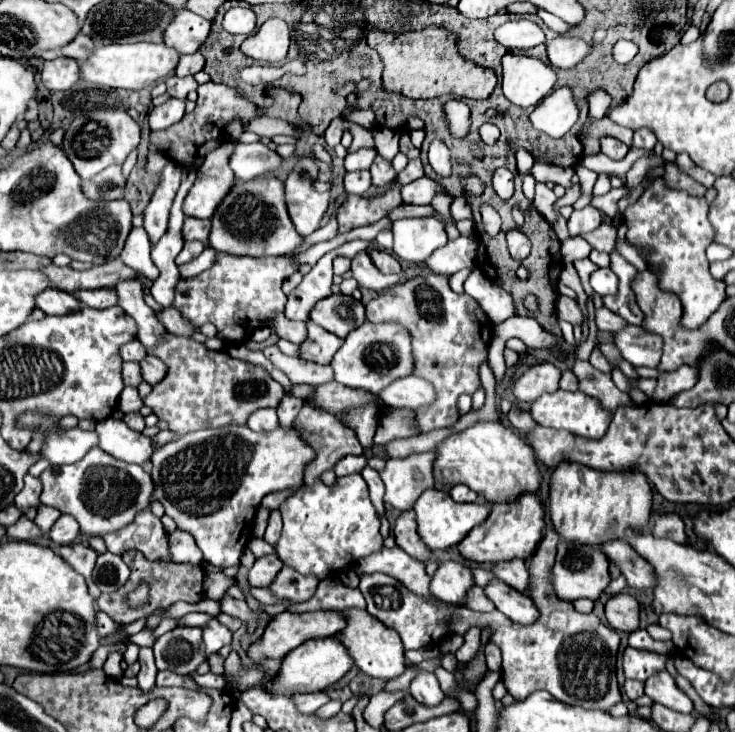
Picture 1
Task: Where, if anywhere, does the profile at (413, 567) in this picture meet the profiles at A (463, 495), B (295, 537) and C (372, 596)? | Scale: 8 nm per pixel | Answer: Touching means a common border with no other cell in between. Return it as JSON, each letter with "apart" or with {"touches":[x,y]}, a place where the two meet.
{"A":"apart","B":{"touches":[367,555]},"C":{"touches":[401,583]}}

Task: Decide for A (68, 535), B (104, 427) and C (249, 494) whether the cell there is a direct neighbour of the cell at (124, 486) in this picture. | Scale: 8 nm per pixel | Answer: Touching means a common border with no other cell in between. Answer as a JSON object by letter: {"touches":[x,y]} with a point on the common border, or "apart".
{"A":{"touches":[75,519]},"B":{"touches":[119,459]},"C":{"touches":[154,486]}}

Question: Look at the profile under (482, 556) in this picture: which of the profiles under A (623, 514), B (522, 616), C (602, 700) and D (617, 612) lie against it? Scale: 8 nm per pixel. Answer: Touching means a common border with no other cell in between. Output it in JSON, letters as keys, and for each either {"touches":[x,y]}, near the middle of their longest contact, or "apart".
{"A":{"touches":[546,515]},"B":"apart","C":{"touches":[539,542]},"D":"apart"}

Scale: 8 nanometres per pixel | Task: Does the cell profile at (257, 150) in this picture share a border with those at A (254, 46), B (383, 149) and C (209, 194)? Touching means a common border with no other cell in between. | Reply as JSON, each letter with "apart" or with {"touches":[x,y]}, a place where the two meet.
{"A":"apart","B":"apart","C":{"touches":[229,164]}}

